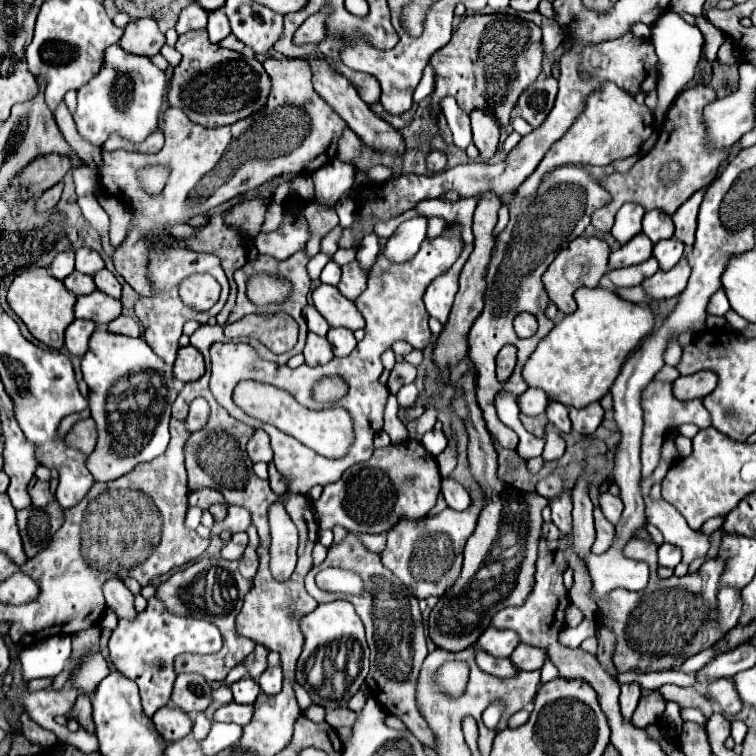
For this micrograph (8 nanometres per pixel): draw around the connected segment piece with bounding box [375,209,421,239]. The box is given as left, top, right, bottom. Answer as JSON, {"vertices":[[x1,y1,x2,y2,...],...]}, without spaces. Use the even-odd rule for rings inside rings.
{"vertices":[[411,209,411,211,405,211,403,215,399,215,399,217,395,217,395,219,389,219,389,221,377,221,375,223,375,233,377,233,377,237,389,237,389,233,393,233,397,227,399,227,399,223,403,223,403,221,407,221,407,219,411,219,411,217,419,217,421,213,419,211,415,211,415,209]]}

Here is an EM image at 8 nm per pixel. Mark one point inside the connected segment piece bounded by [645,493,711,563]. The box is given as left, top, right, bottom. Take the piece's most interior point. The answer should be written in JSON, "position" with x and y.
{"position":[694,544]}

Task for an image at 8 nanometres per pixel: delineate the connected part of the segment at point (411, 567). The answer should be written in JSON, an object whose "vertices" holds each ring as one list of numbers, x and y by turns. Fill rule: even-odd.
{"vertices":[[479,495,477,501,473,501,471,507,461,513,445,509,433,517,399,521,395,527,387,531,387,543,381,551,381,563,389,571,393,571,393,575,397,575,417,599,425,599,429,595,441,597,443,591,451,587,459,577,463,547,475,529,483,503,485,499,483,495]]}

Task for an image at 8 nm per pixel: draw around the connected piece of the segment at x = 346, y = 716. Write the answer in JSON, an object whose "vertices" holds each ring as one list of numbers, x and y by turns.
{"vertices":[[337,707,337,709,331,709,327,711,325,715,325,721,333,727,333,729,339,729,339,727,351,727,357,719,357,713,353,713,351,709,347,707]]}

